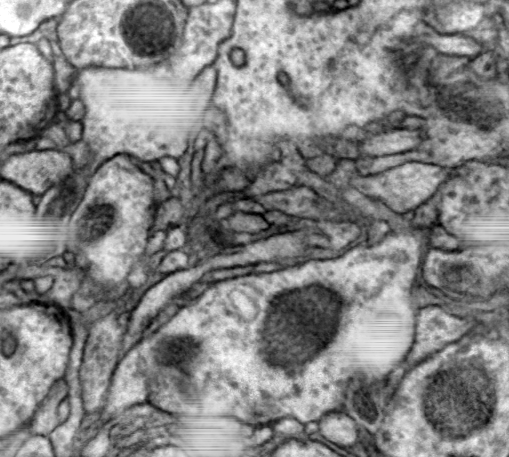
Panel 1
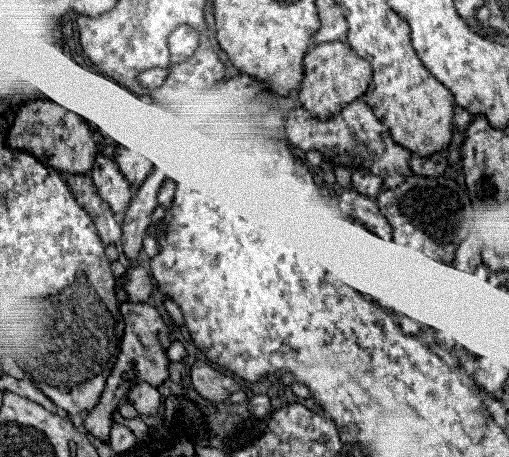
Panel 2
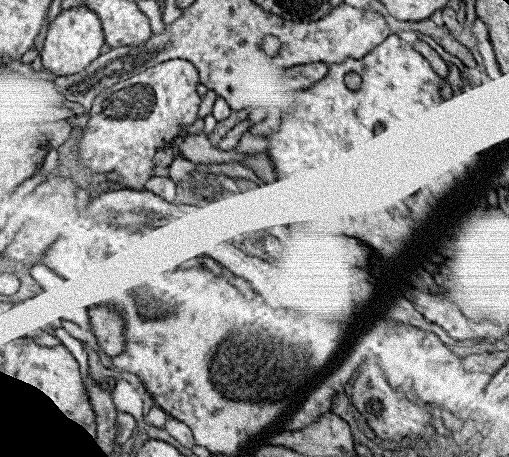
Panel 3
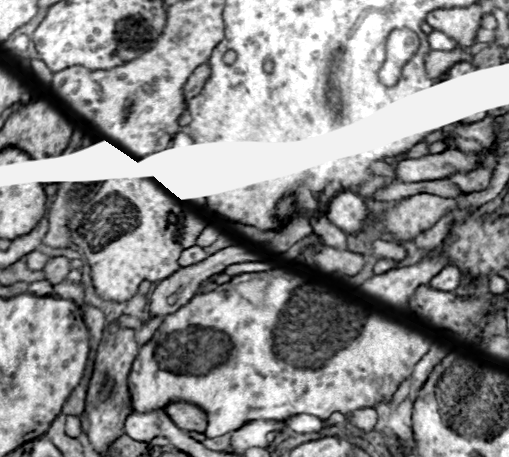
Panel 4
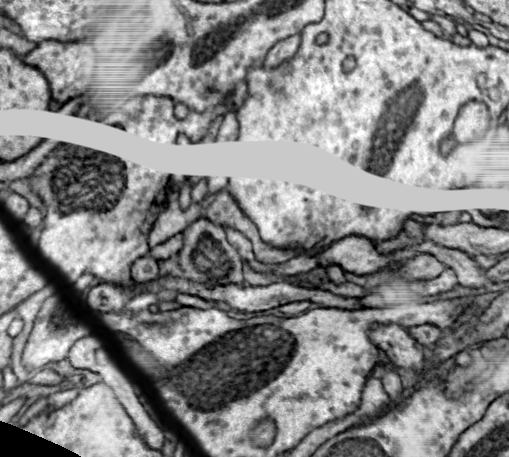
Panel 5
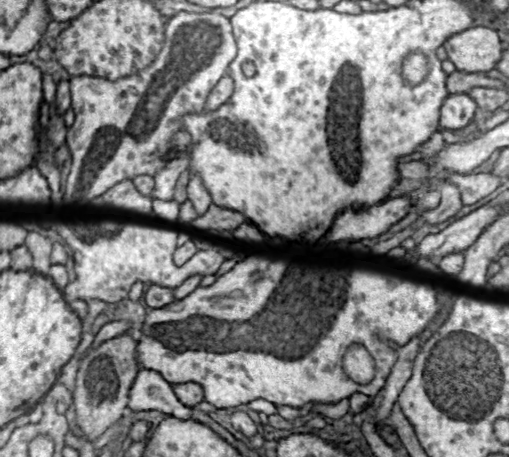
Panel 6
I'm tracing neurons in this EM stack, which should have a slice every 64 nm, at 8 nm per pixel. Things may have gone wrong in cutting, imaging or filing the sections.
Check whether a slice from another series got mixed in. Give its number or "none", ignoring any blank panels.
2

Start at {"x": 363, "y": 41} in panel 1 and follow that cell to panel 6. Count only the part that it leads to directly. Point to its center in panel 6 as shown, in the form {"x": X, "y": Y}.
{"x": 323, "y": 122}

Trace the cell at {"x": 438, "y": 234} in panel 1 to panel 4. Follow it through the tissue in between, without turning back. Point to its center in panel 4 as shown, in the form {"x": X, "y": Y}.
{"x": 449, "y": 278}

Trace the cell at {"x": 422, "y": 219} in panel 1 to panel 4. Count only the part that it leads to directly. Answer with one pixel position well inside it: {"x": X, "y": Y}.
{"x": 437, "y": 234}

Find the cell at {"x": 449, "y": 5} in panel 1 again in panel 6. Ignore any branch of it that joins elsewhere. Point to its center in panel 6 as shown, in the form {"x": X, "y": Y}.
{"x": 476, "y": 49}

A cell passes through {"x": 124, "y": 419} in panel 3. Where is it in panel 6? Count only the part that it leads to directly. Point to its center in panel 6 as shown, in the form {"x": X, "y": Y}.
{"x": 241, "y": 421}

